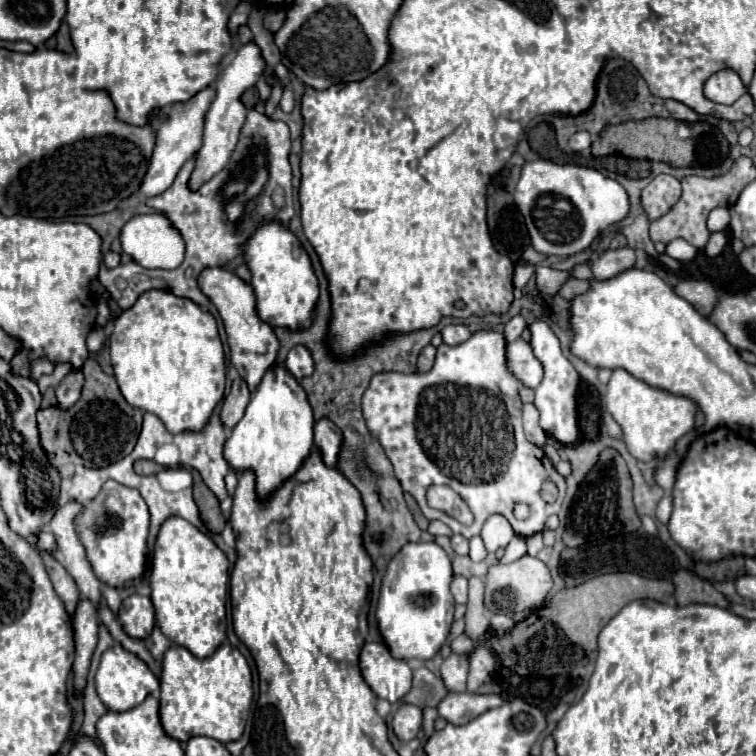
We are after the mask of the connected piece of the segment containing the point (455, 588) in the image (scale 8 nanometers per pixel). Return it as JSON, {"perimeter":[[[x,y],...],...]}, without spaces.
{"perimeter":[[[456,574],[454,580],[452,580],[452,594],[454,594],[454,600],[458,604],[466,602],[466,590],[468,590],[468,580],[464,576],[458,576]]]}

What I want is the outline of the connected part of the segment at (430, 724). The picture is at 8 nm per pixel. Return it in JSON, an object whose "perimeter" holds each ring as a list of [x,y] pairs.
{"perimeter":[[[424,708],[422,714],[424,714],[424,730],[426,730],[426,738],[428,738],[434,732],[434,720],[438,718],[438,714],[436,714],[436,708]]]}

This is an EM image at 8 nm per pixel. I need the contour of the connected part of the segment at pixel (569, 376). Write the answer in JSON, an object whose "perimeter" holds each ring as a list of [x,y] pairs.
{"perimeter":[[[538,316],[530,326],[532,332],[532,348],[536,358],[542,362],[544,366],[544,380],[540,382],[540,386],[534,390],[534,404],[540,412],[540,426],[544,428],[546,434],[554,436],[558,442],[562,444],[576,444],[580,438],[580,430],[578,430],[578,420],[576,420],[576,398],[578,398],[578,386],[580,386],[580,374],[576,372],[576,368],[572,366],[572,362],[562,354],[560,348],[560,340],[558,336],[552,332],[552,328],[548,326],[548,322]]]}

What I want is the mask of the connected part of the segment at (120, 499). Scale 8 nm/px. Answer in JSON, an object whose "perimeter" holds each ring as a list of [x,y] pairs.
{"perimeter":[[[114,480],[106,482],[98,498],[76,520],[76,530],[86,548],[88,560],[96,578],[108,586],[122,588],[126,582],[136,580],[144,574],[146,566],[146,538],[148,538],[150,514],[148,506],[134,488],[126,488]]]}

